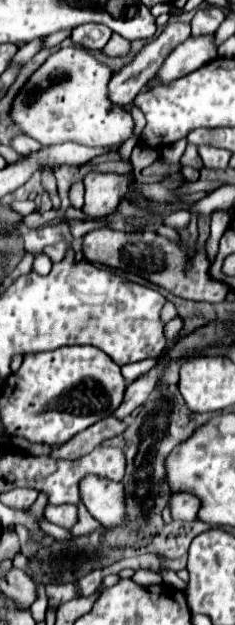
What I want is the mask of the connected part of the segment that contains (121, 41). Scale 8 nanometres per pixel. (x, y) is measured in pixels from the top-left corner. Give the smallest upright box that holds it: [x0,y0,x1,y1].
[104,33,130,55]

